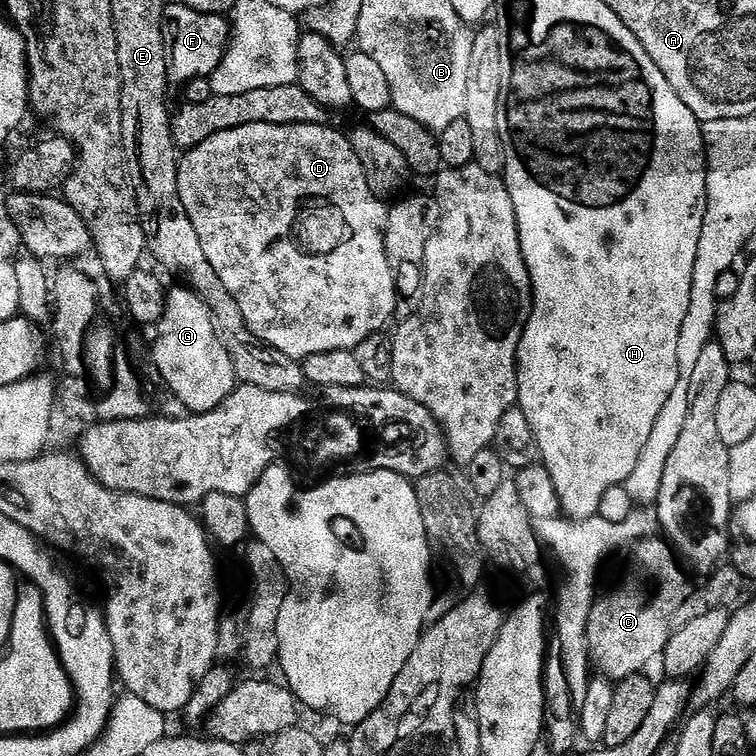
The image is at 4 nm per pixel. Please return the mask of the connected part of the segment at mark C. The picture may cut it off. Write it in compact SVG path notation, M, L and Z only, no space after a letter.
M645 538L631 545L632 569L625 574L624 580L620 580L608 593L601 595L596 605L590 610L588 619L588 653L592 656L595 671L601 677L613 682L619 682L630 678L636 673L643 673L647 664L652 659L663 657L664 647L668 644L668 638L674 629L672 616L682 606L680 601L680 571L681 565L674 555L673 549L664 544L656 544L652 548L651 539Z

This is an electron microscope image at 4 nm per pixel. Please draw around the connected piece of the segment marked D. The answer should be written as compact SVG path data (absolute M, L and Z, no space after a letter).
M251 124L238 126L234 130L222 130L206 138L206 142L202 142L197 148L187 149L179 157L178 194L181 209L194 226L194 234L198 234L198 242L202 246L202 254L206 254L206 262L214 266L214 274L218 274L222 286L226 286L226 290L234 298L252 337L266 347L303 362L312 355L354 350L366 338L377 335L383 329L380 327L391 318L392 311L396 308L396 284L392 281L393 265L384 250L386 208L385 205L380 205L383 203L371 192L362 165L344 132L335 132L328 124Z

